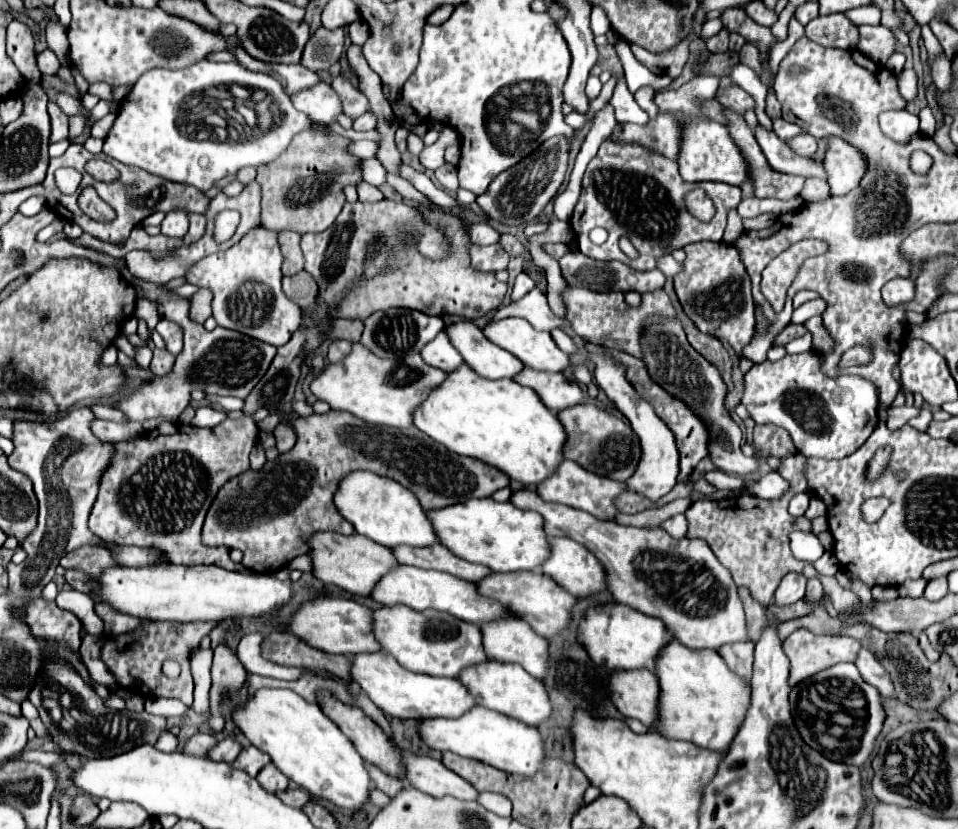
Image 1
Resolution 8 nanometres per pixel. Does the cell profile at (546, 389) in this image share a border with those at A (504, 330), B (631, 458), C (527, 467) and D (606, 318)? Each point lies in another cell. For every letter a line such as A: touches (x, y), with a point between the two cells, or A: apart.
A: touches (542, 370)
B: touches (570, 406)
C: touches (535, 394)
D: apart

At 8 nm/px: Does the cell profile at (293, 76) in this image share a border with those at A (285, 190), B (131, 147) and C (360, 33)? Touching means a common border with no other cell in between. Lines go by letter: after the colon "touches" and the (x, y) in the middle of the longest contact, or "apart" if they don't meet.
A: apart
B: touches (281, 82)
C: apart

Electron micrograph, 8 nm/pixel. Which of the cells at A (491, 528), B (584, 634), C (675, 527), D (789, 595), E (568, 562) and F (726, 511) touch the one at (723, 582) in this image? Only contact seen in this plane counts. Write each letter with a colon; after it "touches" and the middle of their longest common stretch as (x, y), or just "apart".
A: touches (535, 512)
B: touches (647, 616)
C: touches (670, 534)
D: apart
E: touches (587, 550)
F: touches (716, 557)

